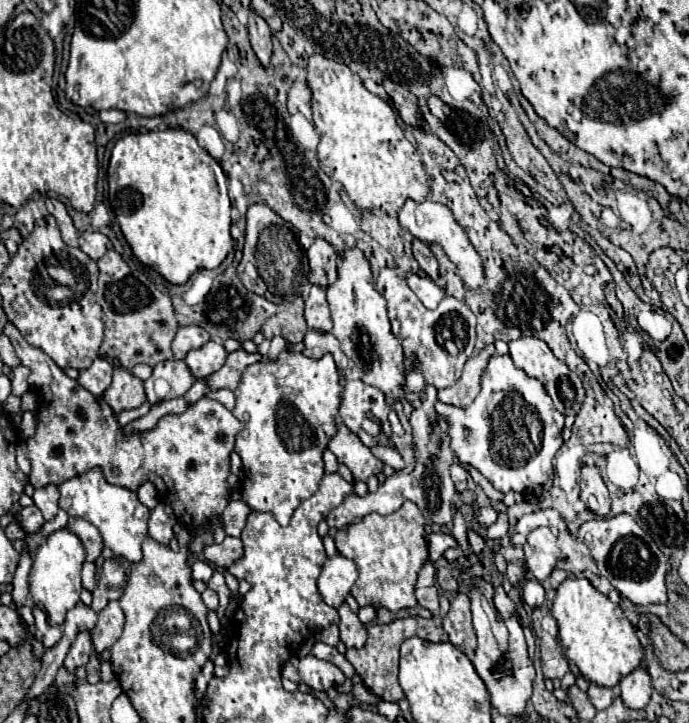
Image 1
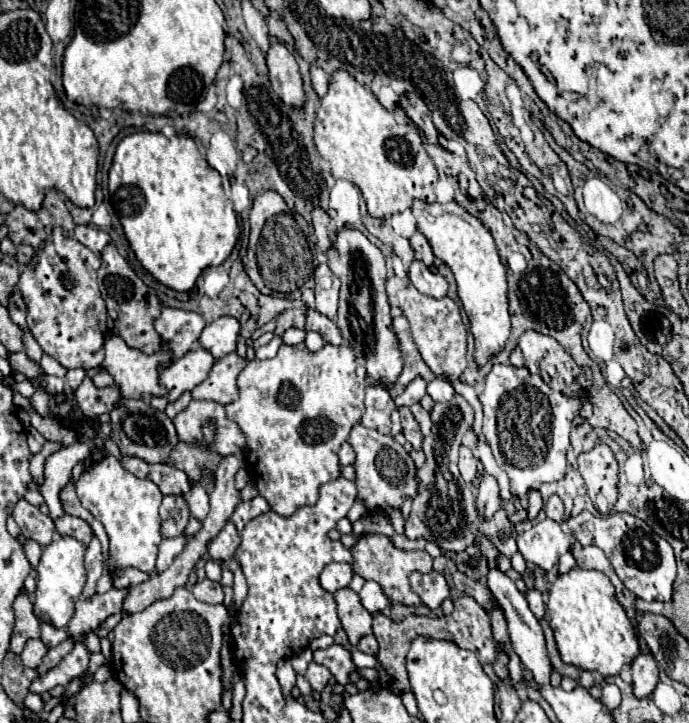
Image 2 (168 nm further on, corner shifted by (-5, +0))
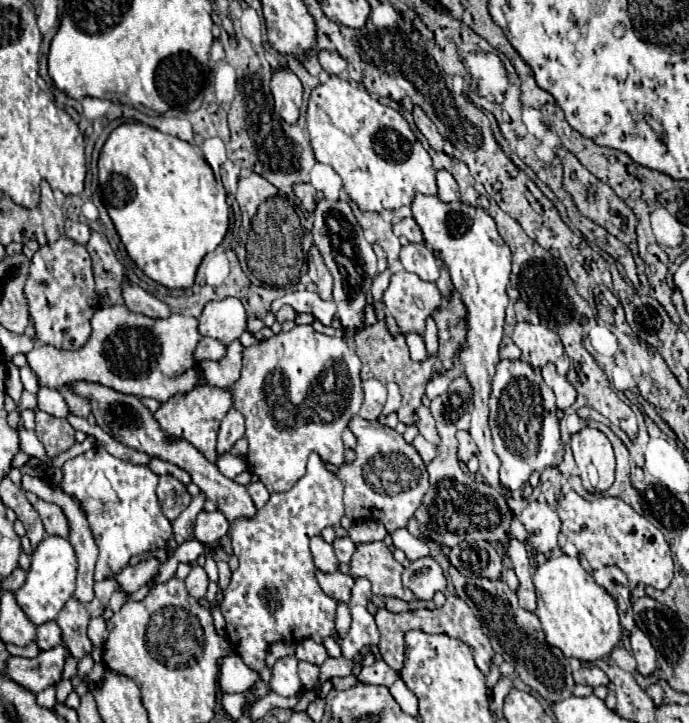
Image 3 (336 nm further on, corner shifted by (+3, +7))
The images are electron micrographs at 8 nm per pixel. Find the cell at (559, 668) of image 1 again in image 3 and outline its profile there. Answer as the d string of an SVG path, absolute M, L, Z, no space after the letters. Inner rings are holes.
M450 566L450 578L456 588L458 598L462 598L470 606L474 616L480 618L482 630L490 638L496 654L500 654L500 658L504 662L508 662L516 668L518 678L528 688L532 688L536 694L540 694L548 706L572 696L574 680L572 680L572 670L570 670L568 658L544 640L540 620L518 604L516 594L502 580L494 582L494 590L486 590L482 578L466 578L454 566Z

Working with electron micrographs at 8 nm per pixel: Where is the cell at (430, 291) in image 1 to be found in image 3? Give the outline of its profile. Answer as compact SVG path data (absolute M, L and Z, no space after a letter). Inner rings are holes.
M404 244L400 250L400 262L404 270L418 274L426 282L438 280L438 262L432 250L428 250L424 244Z

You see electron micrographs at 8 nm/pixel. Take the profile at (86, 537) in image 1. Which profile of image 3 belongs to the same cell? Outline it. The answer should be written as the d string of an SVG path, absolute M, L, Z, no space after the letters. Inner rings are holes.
M38 500L34 504L34 508L38 510L38 514L40 514L40 518L42 518L44 528L46 528L48 534L62 536L62 538L68 536L68 520L64 518L64 512L60 510L60 506L44 502L44 500Z

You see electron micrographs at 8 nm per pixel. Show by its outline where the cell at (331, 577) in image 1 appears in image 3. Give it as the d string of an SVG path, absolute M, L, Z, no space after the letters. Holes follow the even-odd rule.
M314 536L310 540L310 550L312 550L314 564L318 570L322 570L322 572L336 572L338 570L338 560L336 560L334 548L332 548L332 544L324 542L322 536Z

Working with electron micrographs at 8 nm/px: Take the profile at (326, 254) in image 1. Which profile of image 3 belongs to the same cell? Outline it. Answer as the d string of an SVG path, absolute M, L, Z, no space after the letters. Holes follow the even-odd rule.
M300 182L300 184L294 184L294 194L300 198L302 206L312 212L314 206L316 206L316 200L318 200L318 194L314 190L314 186L310 182Z

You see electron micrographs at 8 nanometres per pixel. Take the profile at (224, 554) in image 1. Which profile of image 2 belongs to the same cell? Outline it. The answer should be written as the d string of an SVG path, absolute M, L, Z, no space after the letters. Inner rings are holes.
M228 523L218 537L208 545L208 553L214 561L228 561L234 557L236 549L240 547L240 535L232 523Z

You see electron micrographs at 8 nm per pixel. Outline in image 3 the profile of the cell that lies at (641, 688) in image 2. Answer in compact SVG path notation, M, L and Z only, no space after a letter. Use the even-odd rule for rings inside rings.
M634 630L630 634L630 642L632 642L634 658L638 662L638 672L644 676L652 674L658 668L658 658L656 658L656 650L654 650L650 638L642 630Z

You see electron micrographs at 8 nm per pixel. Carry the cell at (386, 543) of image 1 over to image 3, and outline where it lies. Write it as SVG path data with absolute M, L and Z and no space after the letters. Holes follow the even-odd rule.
M384 542L358 544L356 554L350 562L352 578L368 578L372 584L372 592L380 596L394 596L406 602L416 600L412 590L402 586L400 574L404 566L398 564Z

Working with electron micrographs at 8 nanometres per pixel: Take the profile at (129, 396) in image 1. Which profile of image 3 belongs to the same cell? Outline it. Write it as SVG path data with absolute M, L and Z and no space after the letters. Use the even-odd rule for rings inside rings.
M62 386L62 388L60 388L60 394L64 396L64 400L66 400L66 404L70 406L70 412L72 412L72 414L76 414L76 416L80 416L80 418L86 418L86 416L90 414L88 400L76 398L76 396L72 394L72 390L68 390L68 386Z

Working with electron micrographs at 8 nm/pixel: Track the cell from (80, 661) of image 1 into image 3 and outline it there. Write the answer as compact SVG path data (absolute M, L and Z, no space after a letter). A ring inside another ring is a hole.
M64 646L40 652L36 658L8 656L6 674L26 690L38 694L44 688L56 686L60 682L66 656L68 650Z

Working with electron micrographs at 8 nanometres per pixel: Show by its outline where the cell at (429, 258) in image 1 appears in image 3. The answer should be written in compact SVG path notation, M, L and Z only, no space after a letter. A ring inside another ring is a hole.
M412 216L400 220L398 224L394 224L392 230L394 230L396 236L400 236L400 238L404 238L408 242L422 242L424 240L422 238L422 230L420 230L420 226L416 224L416 220Z

